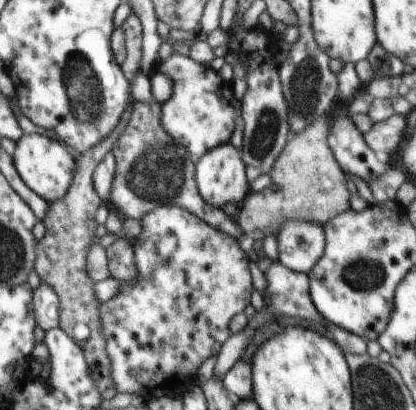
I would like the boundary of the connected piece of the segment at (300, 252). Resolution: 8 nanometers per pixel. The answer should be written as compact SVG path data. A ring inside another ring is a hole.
M285 221L277 235L279 259L287 269L308 274L325 249L325 230L319 223Z

